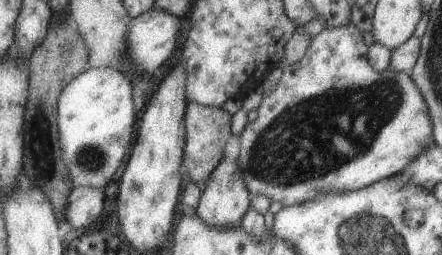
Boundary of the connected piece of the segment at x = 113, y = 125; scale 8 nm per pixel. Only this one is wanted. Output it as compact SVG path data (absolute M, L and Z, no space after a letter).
M114 66L87 68L76 75L58 95L59 149L71 187L102 189L131 149L135 109L131 83Z

